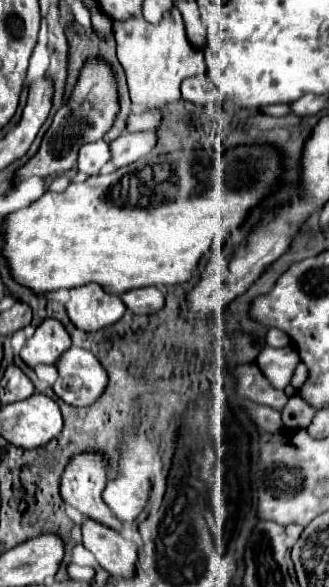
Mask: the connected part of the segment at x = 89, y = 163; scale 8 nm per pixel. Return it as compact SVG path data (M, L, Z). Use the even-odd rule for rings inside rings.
M104 141L88 143L80 149L78 155L78 171L82 175L96 175L110 161L110 147Z

